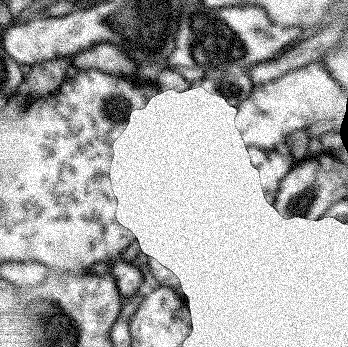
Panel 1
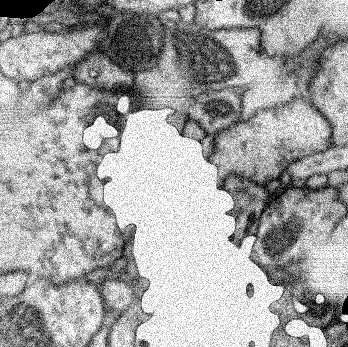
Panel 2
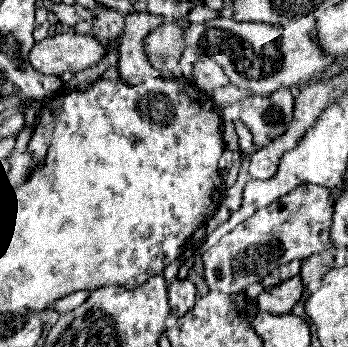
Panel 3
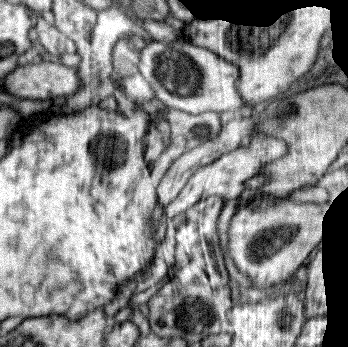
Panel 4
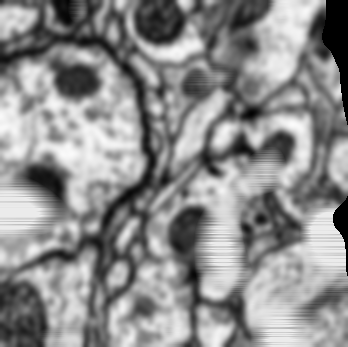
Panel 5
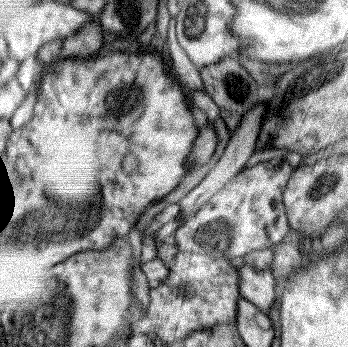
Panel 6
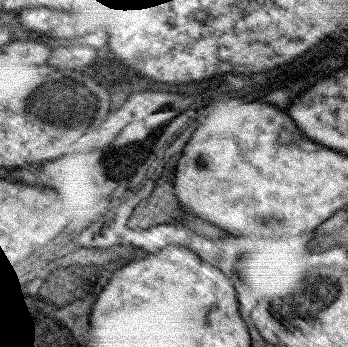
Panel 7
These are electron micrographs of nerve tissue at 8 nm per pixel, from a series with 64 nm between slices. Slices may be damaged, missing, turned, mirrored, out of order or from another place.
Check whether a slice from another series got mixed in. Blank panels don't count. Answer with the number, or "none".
7

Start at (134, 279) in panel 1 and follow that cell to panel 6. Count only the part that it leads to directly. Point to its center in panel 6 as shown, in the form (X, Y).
(155, 270)

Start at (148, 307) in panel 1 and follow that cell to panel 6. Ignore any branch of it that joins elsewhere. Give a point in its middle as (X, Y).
(201, 293)

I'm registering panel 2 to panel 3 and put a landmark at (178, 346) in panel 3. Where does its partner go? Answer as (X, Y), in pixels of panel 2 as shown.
(118, 346)

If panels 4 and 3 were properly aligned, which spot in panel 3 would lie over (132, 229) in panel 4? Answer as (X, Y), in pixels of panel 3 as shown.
(197, 173)

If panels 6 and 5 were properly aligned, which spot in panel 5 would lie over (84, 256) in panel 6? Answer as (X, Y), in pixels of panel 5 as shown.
(53, 256)

